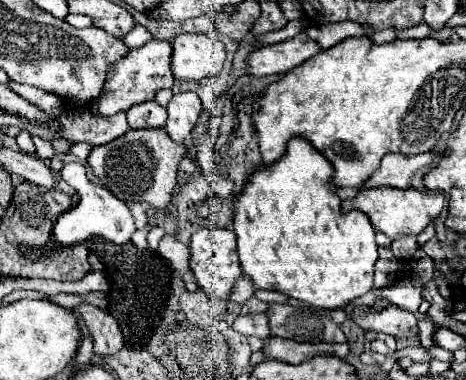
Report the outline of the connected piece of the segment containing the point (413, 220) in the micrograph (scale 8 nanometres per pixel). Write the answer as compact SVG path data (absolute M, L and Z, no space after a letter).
M392 187L364 189L364 191L358 191L358 195L352 201L342 201L342 213L354 211L354 209L362 211L364 215L368 215L374 229L388 235L390 239L422 233L440 215L442 207L444 207L442 193L420 193L414 189L392 189Z

